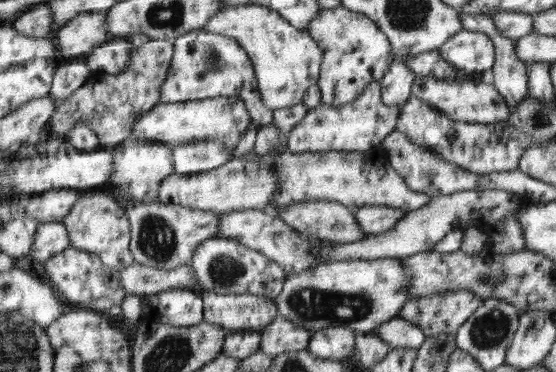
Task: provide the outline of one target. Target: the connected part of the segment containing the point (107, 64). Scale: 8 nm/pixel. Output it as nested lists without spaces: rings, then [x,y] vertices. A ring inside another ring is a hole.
[[[111,39],[109,42],[95,48],[88,56],[87,61],[92,71],[101,70],[107,74],[117,74],[125,71],[133,43],[129,39]]]

